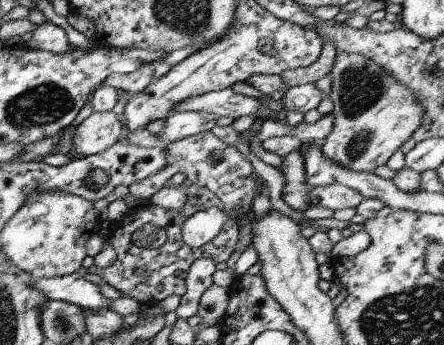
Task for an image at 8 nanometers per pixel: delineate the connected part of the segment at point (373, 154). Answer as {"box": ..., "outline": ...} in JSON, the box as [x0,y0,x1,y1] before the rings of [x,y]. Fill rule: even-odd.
{"box":[320,53,424,173],"outline":[[[335,53],[328,76],[333,109],[332,128],[320,142],[321,152],[334,163],[371,173],[393,154],[421,124],[424,110],[412,92],[371,59],[357,53]]]}

